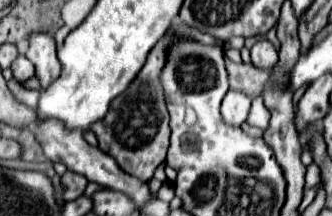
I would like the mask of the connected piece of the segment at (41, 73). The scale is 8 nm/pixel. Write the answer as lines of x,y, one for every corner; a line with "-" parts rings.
33,33
29,39
29,49
25,57
35,65
35,77
41,83
41,89
47,89
61,73
61,63
55,51
55,39
45,33

